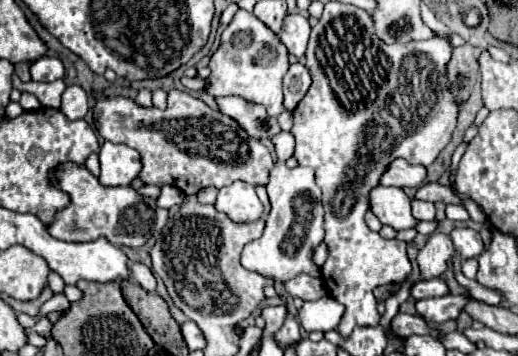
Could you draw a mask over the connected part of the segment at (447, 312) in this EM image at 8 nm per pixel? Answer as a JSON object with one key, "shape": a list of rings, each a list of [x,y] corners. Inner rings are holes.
{"shape":[[[445,294],[441,298],[417,300],[415,308],[417,308],[417,314],[421,318],[425,318],[425,322],[445,322],[445,320],[457,318],[457,314],[463,310],[467,298],[469,298],[469,294],[463,294],[463,296]]]}

